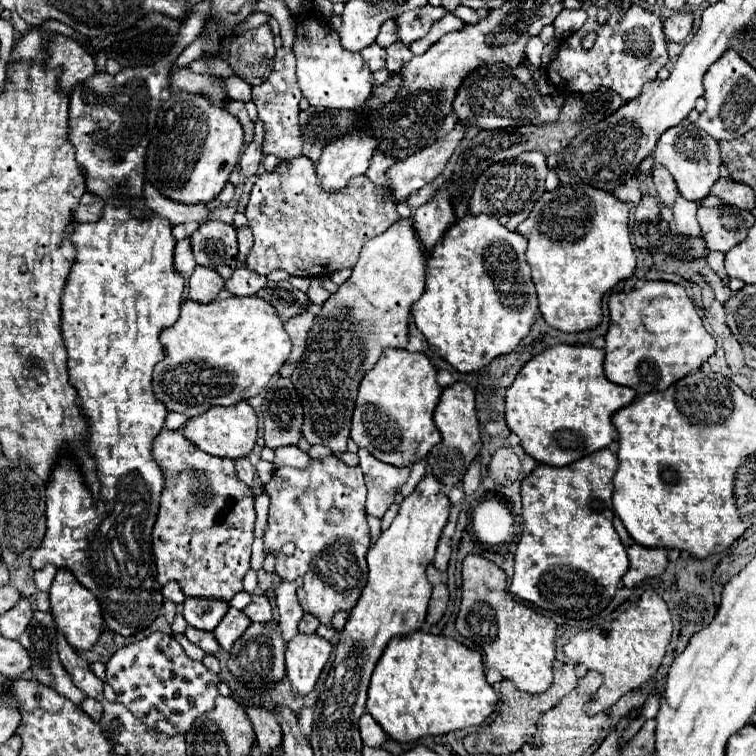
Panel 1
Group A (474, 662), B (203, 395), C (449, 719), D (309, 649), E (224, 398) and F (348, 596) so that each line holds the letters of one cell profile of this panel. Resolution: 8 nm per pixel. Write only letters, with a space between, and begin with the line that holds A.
A C
B E
D
F

